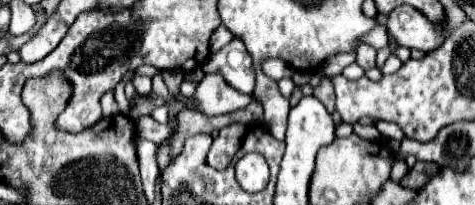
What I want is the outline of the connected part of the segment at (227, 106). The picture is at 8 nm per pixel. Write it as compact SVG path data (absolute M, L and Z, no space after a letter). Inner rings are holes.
M206 74L192 98L198 102L196 110L204 114L226 114L240 110L252 102L250 96L234 90L222 74ZM208 78L208 80L206 80ZM216 104L216 106L214 106Z

